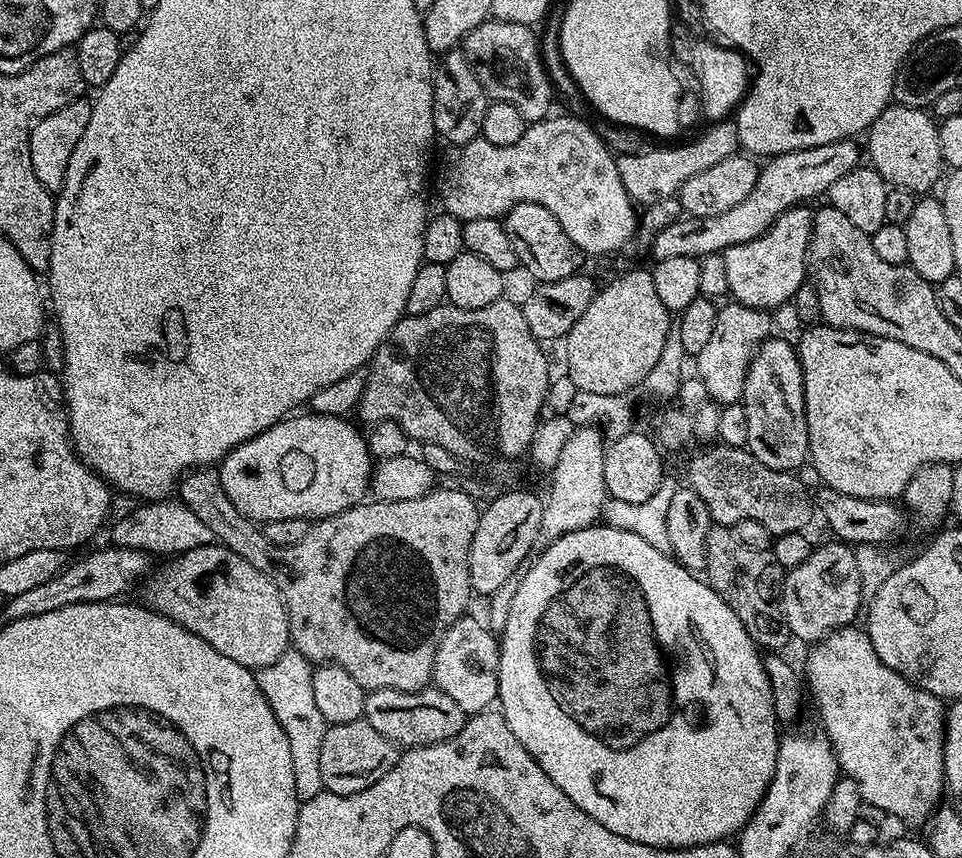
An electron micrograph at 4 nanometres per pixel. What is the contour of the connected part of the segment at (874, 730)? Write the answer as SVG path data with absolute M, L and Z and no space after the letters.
M858 626L840 628L836 632L825 636L823 640L817 640L811 645L812 653L808 656L808 676L806 672L806 688L816 699L816 710L820 714L820 720L824 723L822 728L823 735L828 737L832 748L836 751L836 760L840 764L840 771L847 779L853 780L856 788L860 792L861 801L872 808L877 808L880 812L889 812L892 816L897 816L904 824L927 825L932 819L933 812L936 811L941 803L940 795L946 792L946 781L944 778L944 717L946 715L945 701L940 697L930 694L926 690L917 688L903 677L902 674L895 672L882 658L878 658L878 650L874 650L865 629Z

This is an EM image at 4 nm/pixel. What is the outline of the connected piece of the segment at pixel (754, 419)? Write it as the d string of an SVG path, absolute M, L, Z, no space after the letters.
M778 336L769 337L760 345L756 351L756 355L751 363L748 365L748 372L746 376L746 382L744 383L744 390L741 396L740 402L744 405L746 410L746 418L749 419L749 437L748 437L748 447L747 449L751 452L752 456L758 458L760 462L768 469L776 469L782 471L795 471L799 469L799 465L804 461L807 461L809 455L809 430L808 423L806 422L805 416L805 394L804 394L804 375L801 370L801 362L799 357L799 351L792 345L780 338Z

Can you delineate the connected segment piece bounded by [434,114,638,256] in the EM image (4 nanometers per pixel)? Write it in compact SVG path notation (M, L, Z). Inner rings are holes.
M556 115L529 123L528 129L522 138L518 138L518 142L514 142L514 146L494 146L477 138L449 147L436 172L434 192L440 195L439 207L463 222L470 218L504 218L519 203L538 203L554 214L581 253L604 256L607 252L616 252L635 234L638 212L630 194L626 194L626 186L622 186L616 156L608 149L611 147L603 135L595 132L586 121L576 116Z

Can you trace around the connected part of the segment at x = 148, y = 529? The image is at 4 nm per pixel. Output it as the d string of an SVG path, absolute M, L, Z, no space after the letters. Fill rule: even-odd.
M125 492L115 493L108 508L107 521L114 526L110 532L111 543L117 548L138 549L151 555L180 555L186 550L215 543L211 529L199 521L198 516L180 501L165 498L140 504L137 497Z

